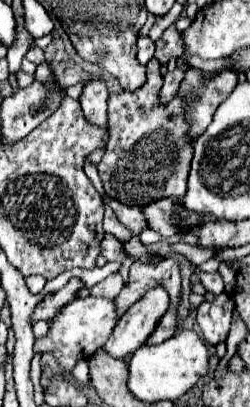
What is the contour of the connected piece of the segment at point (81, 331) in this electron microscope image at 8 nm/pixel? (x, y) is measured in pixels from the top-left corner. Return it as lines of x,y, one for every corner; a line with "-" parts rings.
98,297
74,299
68,305
64,305
62,309
58,309
58,313
52,317
48,335
36,339
34,353
54,355
58,365
66,373
70,373
78,361
90,359
90,355
94,355
94,351
98,351
106,343
114,325
116,325
116,313
114,313
114,303
112,301
98,299

